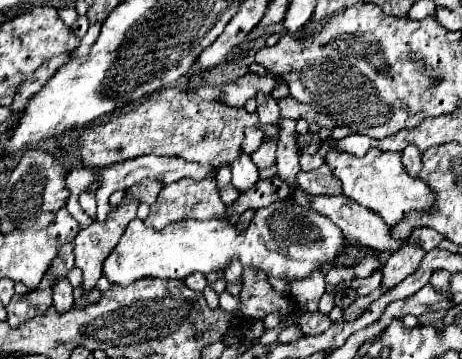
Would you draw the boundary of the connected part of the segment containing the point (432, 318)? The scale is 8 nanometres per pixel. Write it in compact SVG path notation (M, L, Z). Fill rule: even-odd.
M428 311L418 317L418 325L422 325L422 327L432 325L438 331L444 331L444 315L446 315L446 311Z

